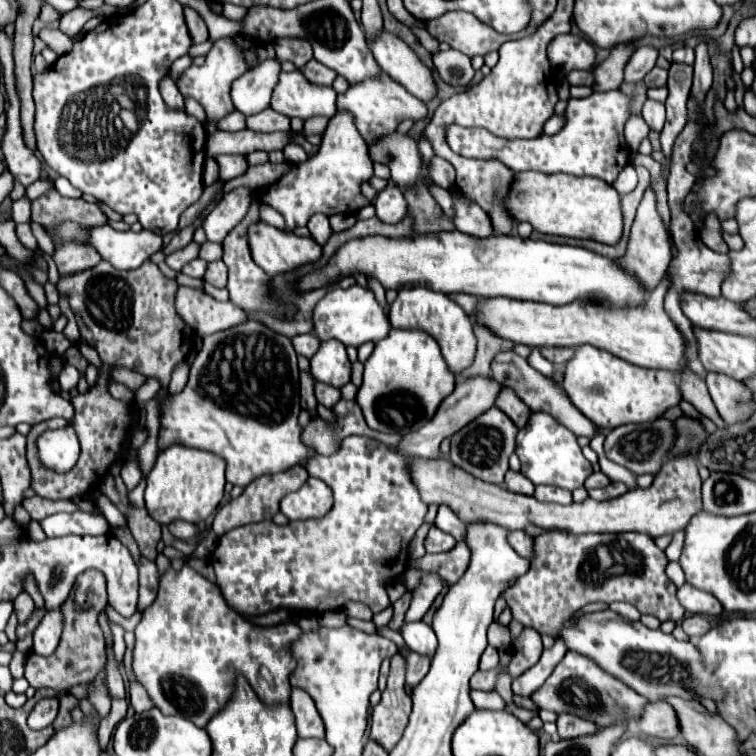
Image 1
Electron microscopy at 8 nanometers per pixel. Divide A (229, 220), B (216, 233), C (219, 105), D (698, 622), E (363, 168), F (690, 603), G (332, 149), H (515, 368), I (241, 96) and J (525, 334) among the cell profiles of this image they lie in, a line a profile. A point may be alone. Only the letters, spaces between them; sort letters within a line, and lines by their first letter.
A B
C
D
E G
F
H
I
J

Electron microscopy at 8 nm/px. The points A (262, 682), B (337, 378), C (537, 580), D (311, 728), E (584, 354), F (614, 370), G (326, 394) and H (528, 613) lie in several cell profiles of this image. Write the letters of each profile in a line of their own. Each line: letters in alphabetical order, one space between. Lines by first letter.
A
B
C H
D
E F
G

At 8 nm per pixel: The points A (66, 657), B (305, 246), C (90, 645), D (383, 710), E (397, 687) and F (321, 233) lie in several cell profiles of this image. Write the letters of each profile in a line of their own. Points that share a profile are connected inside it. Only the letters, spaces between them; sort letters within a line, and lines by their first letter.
A C
B
D E
F

